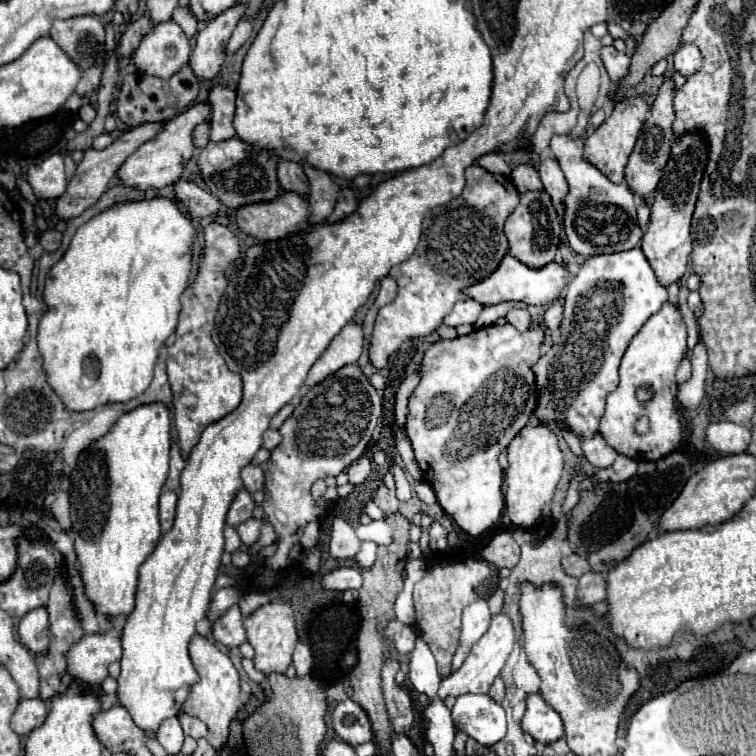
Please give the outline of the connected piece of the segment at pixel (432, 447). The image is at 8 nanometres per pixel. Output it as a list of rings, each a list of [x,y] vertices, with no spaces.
[[[487,326],[473,330],[455,340],[439,340],[429,346],[421,364],[421,382],[409,398],[409,416],[405,434],[411,440],[415,460],[423,478],[437,494],[441,508],[455,520],[455,524],[469,536],[479,536],[489,530],[503,512],[503,470],[497,456],[529,422],[537,404],[537,386],[531,366],[541,356],[543,330],[539,326],[519,332],[515,326]]]

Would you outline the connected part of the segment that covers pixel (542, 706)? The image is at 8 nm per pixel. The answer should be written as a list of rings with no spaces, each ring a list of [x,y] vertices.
[[[539,694],[527,696],[527,710],[521,720],[521,726],[527,734],[533,736],[535,742],[541,744],[551,744],[563,738],[561,716]]]

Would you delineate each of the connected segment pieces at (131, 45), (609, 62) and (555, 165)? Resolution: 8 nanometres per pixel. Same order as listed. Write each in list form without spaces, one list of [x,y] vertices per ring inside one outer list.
[[[147,12],[137,22],[129,24],[127,30],[125,30],[125,34],[121,36],[121,44],[119,44],[121,56],[131,56],[133,50],[137,48],[137,44],[141,42],[141,38],[151,30],[151,26],[153,24],[151,24],[151,18],[149,18]]]
[[[605,46],[601,50],[601,58],[603,58],[603,64],[605,64],[607,74],[613,84],[619,84],[629,74],[631,60],[625,54],[619,54],[613,46]]]
[[[547,158],[541,162],[539,166],[539,176],[541,176],[541,182],[543,182],[543,188],[549,192],[557,212],[559,212],[559,218],[565,216],[565,194],[569,192],[569,184],[565,182],[565,176],[563,176],[563,170],[559,166],[559,162],[555,158]]]

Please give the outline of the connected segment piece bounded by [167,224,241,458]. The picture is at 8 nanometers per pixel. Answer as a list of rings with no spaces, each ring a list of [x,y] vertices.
[[[221,224],[205,226],[203,236],[205,246],[199,262],[199,272],[185,294],[181,294],[181,312],[175,342],[167,346],[167,376],[173,390],[173,424],[179,436],[183,458],[187,458],[191,448],[199,442],[201,432],[209,424],[221,420],[241,402],[241,376],[233,374],[225,366],[225,360],[211,340],[217,306],[221,302],[221,294],[225,294],[225,286],[229,284],[225,272],[241,256],[241,246],[237,236]]]

